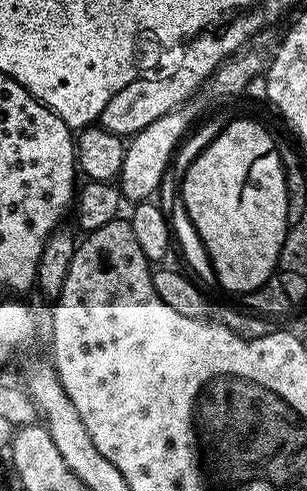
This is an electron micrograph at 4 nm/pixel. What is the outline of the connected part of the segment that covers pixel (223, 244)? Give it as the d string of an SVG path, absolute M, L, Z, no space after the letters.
M229 119L225 123L224 129L218 134L218 138L214 138L214 142L210 142L210 146L206 146L202 150L202 154L198 154L198 158L194 158L191 166L182 173L182 180L184 180L184 185L181 188L179 185L178 192L194 222L194 226L198 230L198 234L202 238L205 250L208 251L212 268L216 271L216 284L219 287L224 287L228 292L241 292L241 294L253 292L255 288L262 286L266 282L266 278L270 278L270 274L276 269L276 263L282 250L282 242L290 227L288 223L288 187L284 181L284 167L280 161L278 140L275 140L256 120L231 121Z

